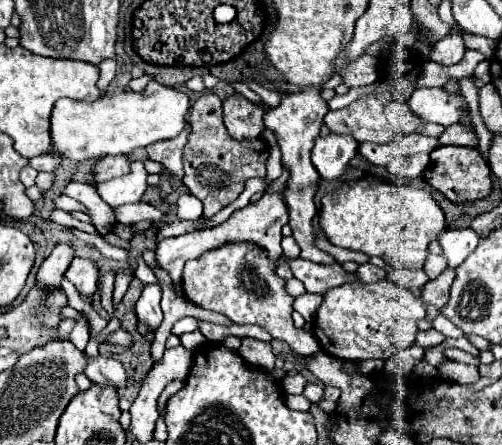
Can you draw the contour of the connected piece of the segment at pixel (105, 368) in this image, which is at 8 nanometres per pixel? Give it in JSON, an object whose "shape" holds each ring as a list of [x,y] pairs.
{"shape":[[[84,352],[84,358],[86,358],[86,370],[84,370],[84,374],[86,374],[92,382],[96,382],[96,384],[114,384],[118,390],[126,386],[124,366],[122,366],[118,360],[114,360],[114,358],[104,358],[104,356],[96,356],[96,358],[94,358],[94,356],[88,356],[86,352]]]}

